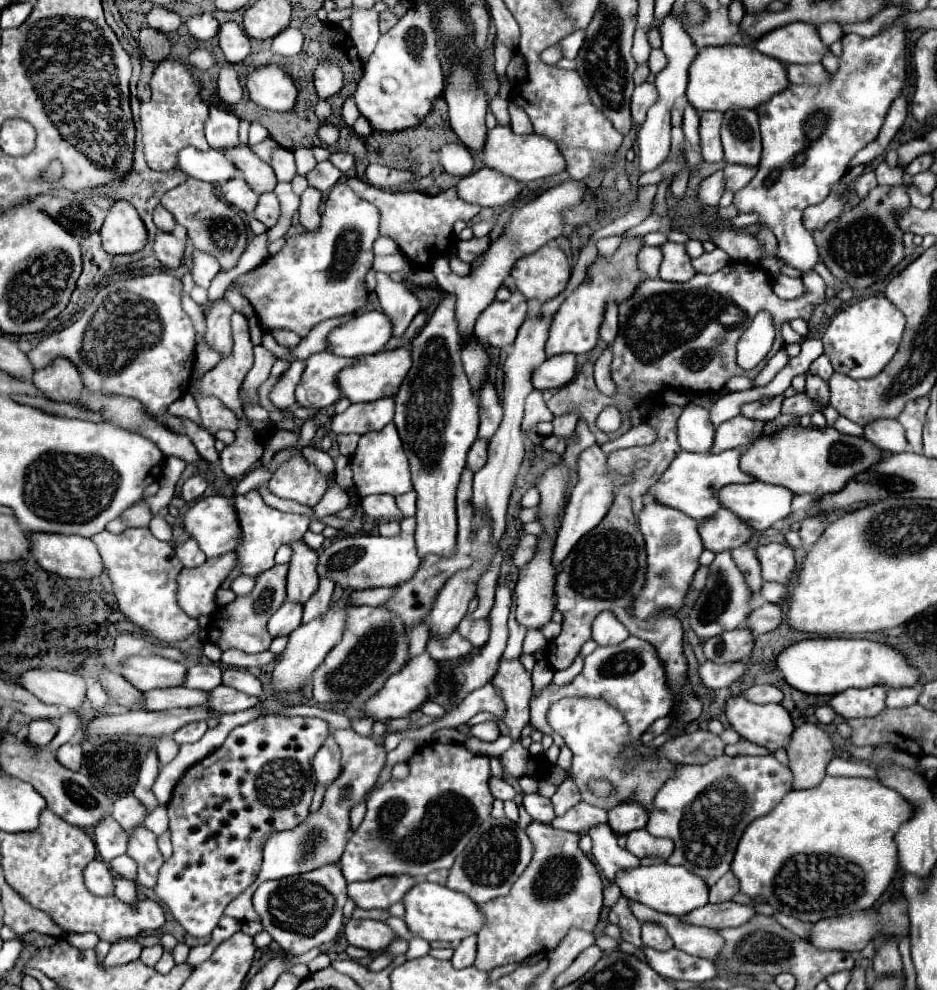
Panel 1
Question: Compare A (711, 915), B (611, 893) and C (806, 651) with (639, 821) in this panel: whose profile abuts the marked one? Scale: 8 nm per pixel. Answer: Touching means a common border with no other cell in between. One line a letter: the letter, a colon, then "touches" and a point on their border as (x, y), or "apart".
A: apart
B: apart
C: apart

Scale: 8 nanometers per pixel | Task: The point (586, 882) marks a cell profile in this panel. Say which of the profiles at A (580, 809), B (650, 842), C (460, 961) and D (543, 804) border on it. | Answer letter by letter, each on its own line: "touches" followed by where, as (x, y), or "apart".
A: touches (564, 830)
B: apart
C: touches (475, 950)
D: touches (541, 822)

